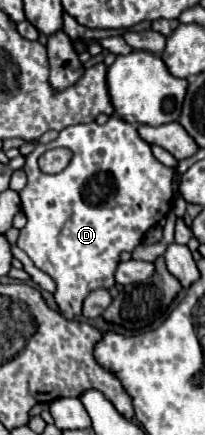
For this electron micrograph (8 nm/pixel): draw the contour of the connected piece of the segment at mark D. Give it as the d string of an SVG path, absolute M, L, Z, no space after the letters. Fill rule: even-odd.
M112 116L106 124L78 124L68 126L58 134L56 140L48 144L38 144L34 152L26 158L24 172L28 176L28 184L20 194L22 210L28 218L28 224L20 230L18 248L22 248L36 268L50 274L58 286L54 298L60 306L60 312L66 318L80 318L82 316L82 302L84 298L96 288L110 288L114 286L114 270L120 262L120 252L132 252L144 238L146 230L158 224L172 208L172 178L174 168L160 164L150 144L144 142L130 122L122 120L120 116ZM66 146L72 150L70 164L58 174L46 174L38 168L38 158L50 148Z

